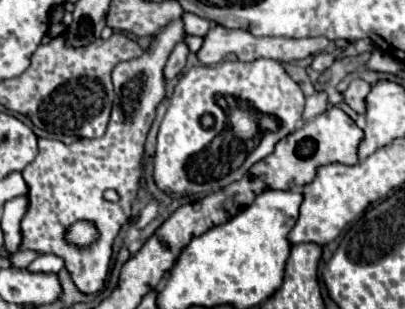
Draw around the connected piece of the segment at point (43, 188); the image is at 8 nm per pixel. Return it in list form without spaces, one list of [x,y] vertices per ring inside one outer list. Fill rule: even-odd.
[[[175,19],[169,25],[165,25],[165,29],[161,29],[151,45],[143,51],[141,57],[133,59],[133,61],[121,61],[115,65],[111,77],[113,77],[113,85],[115,85],[115,101],[113,101],[113,113],[111,113],[111,121],[107,127],[107,133],[99,139],[79,139],[71,145],[65,145],[61,141],[55,139],[39,139],[39,153],[37,157],[23,169],[23,179],[29,185],[29,211],[21,223],[23,229],[23,243],[21,249],[35,249],[35,251],[43,251],[43,253],[55,253],[59,257],[65,259],[65,267],[73,277],[73,283],[77,285],[79,291],[83,293],[99,293],[103,289],[107,271],[109,271],[109,261],[111,261],[111,245],[113,239],[117,237],[117,233],[121,231],[123,223],[127,223],[127,219],[131,217],[131,205],[137,199],[137,191],[139,191],[139,179],[141,179],[141,155],[143,155],[143,147],[145,147],[145,139],[147,133],[151,129],[151,123],[155,119],[155,111],[159,107],[159,103],[165,97],[165,77],[163,77],[163,67],[167,63],[169,53],[173,51],[173,47],[185,37],[185,29],[183,29],[183,19]],[[105,189],[115,189],[121,199],[117,203],[109,203],[103,199]],[[75,221],[91,221],[97,229],[99,229],[99,239],[93,241],[87,247],[77,247],[65,241],[65,233],[67,229],[75,223]]]

